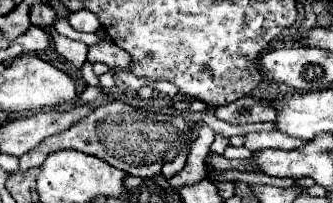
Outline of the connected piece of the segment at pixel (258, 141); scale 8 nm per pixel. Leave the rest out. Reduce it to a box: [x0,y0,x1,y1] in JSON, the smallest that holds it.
[243,132,305,152]

